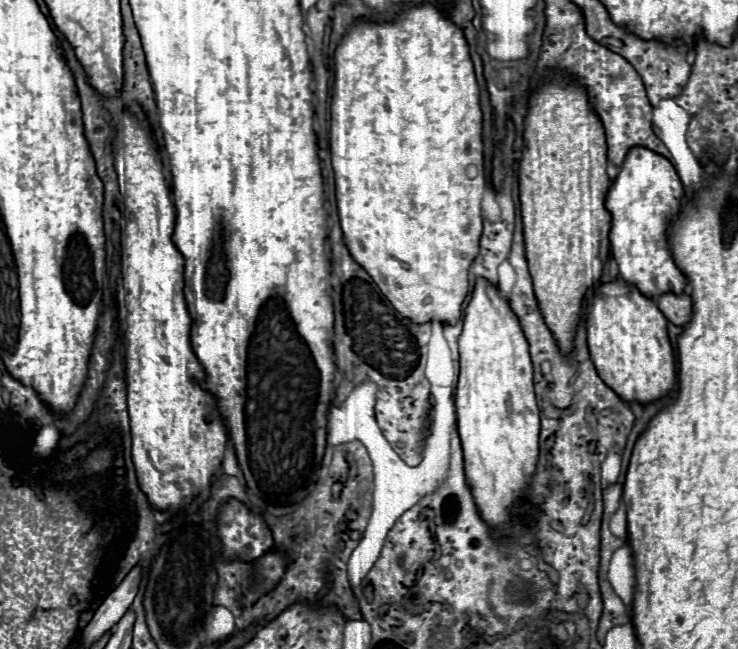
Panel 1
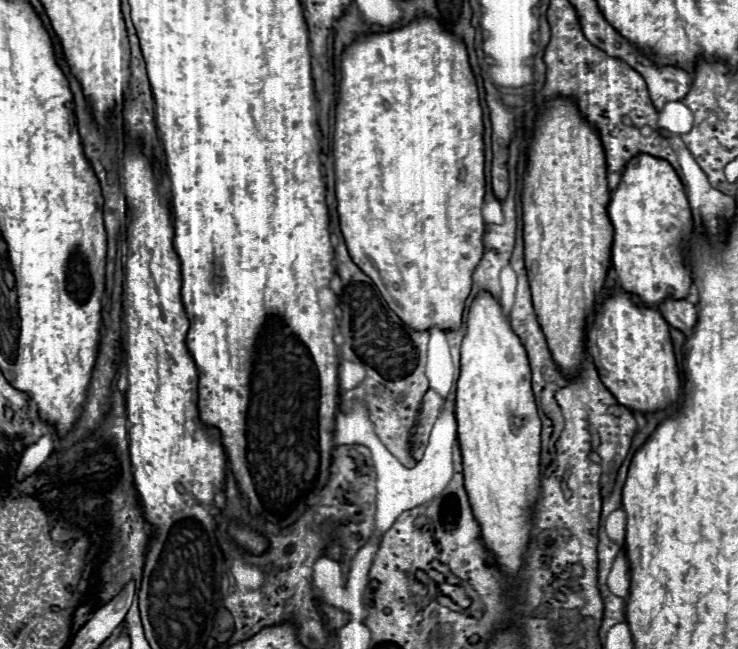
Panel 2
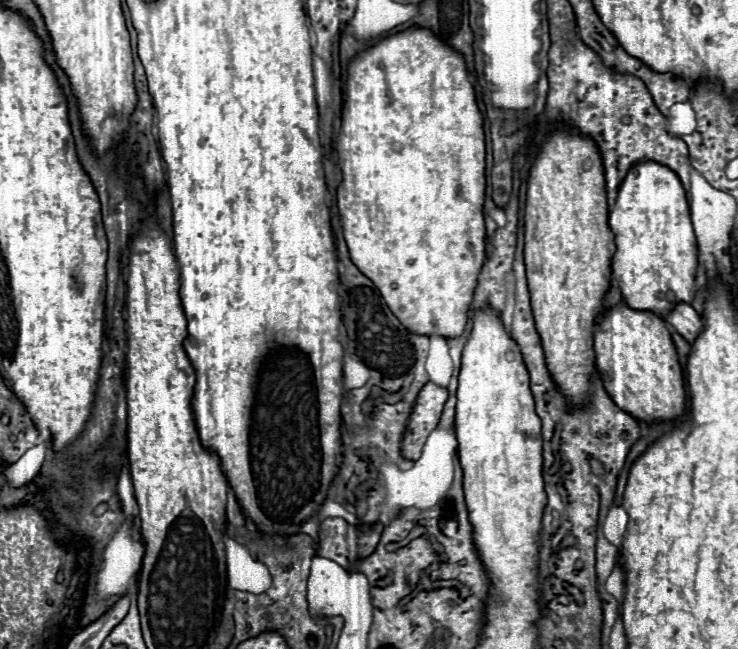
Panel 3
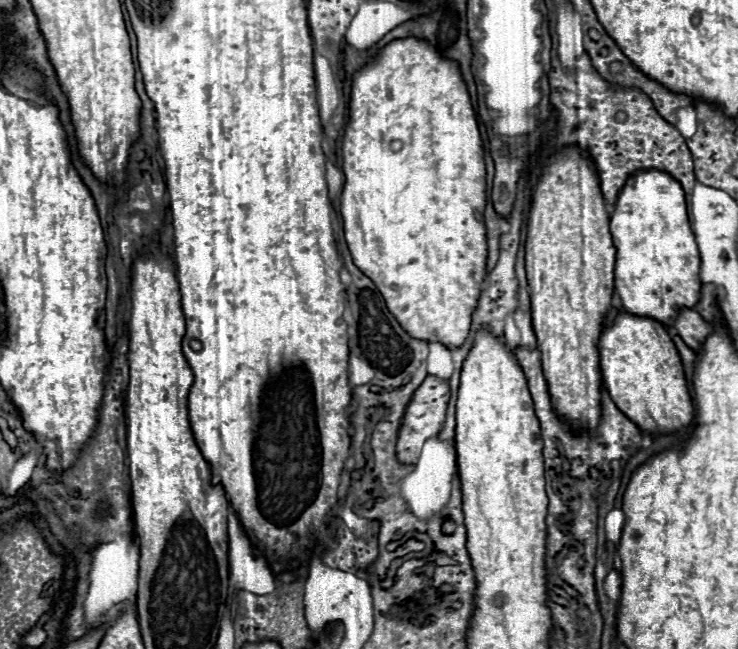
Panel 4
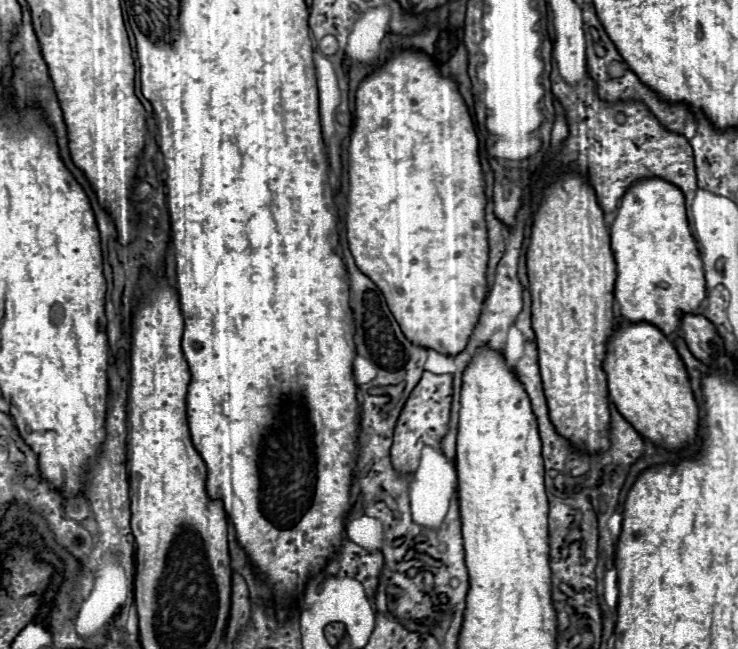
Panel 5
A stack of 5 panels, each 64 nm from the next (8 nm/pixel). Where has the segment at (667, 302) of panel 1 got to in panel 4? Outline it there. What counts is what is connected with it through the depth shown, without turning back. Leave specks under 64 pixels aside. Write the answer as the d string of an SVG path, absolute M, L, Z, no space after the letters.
M680 308L678 316L674 318L672 326L678 330L682 340L692 348L698 350L700 344L710 334L710 324L692 308Z

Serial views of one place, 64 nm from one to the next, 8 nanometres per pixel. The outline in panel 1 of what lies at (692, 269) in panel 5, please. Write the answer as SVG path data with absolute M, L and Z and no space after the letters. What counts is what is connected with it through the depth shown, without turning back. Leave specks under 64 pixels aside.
M644 146L630 148L620 166L620 174L606 194L606 208L612 214L610 246L620 276L650 298L664 292L682 294L686 288L686 278L676 268L666 244L666 226L678 214L682 200L684 188L670 160Z

